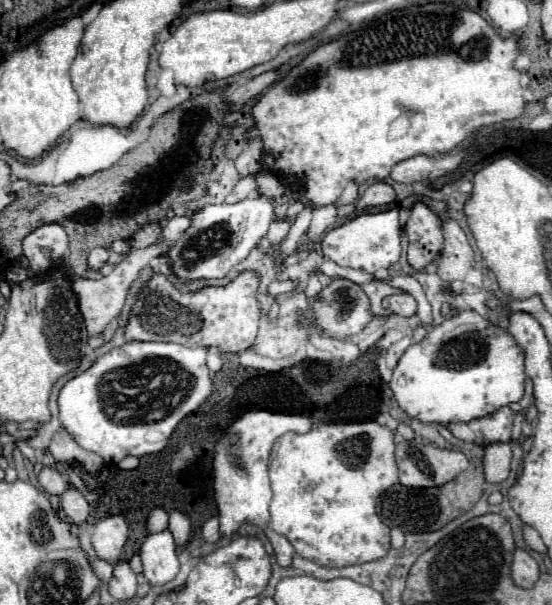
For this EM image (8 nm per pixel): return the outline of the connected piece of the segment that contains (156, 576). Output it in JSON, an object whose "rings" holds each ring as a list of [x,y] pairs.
{"rings":[[[171,532],[149,534],[141,544],[141,560],[143,560],[143,576],[151,586],[163,586],[171,582],[179,572],[177,550]]]}

